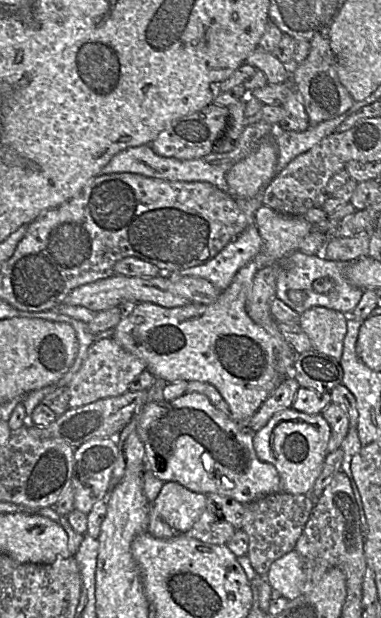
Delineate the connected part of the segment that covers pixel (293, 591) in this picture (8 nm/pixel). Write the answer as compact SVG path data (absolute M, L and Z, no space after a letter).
M295 550L275 560L266 578L271 587L288 600L296 599L305 590L302 561Z

